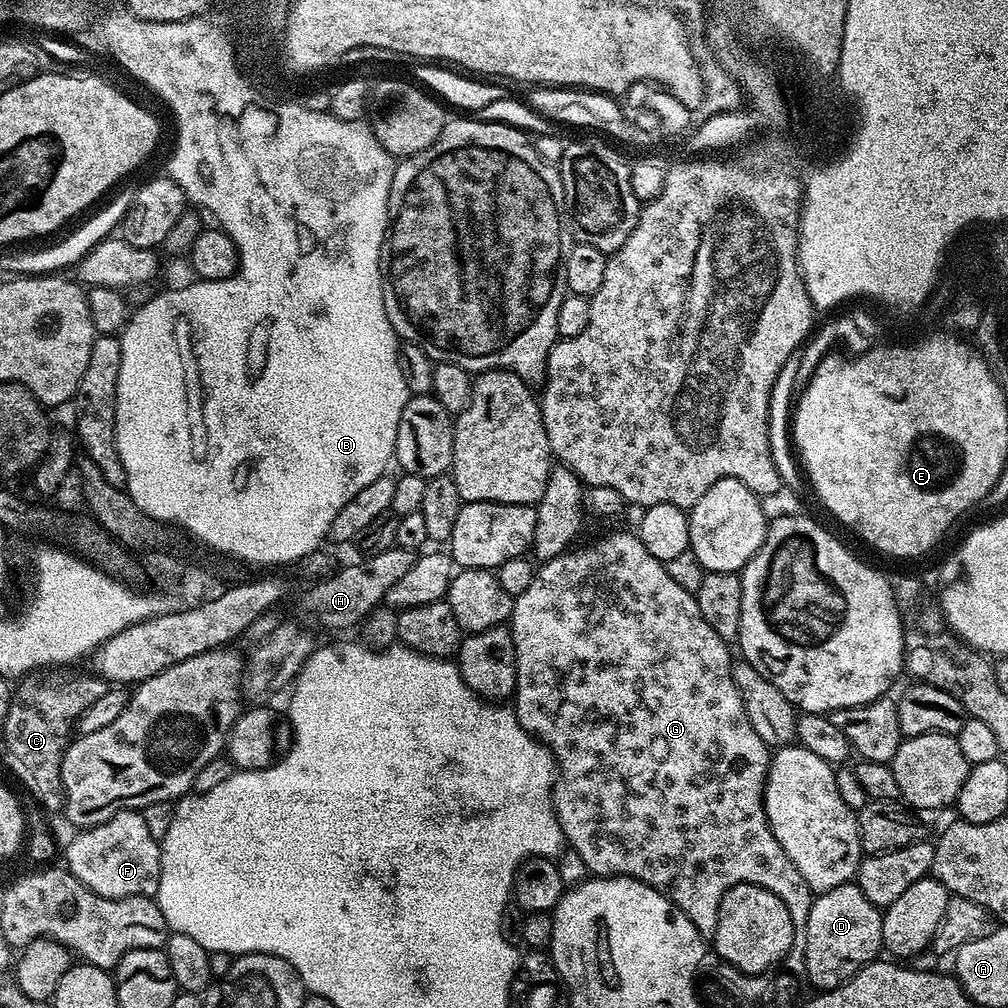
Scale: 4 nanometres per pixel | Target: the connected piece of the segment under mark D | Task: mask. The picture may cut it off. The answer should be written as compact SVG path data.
M854 882L819 893L806 918L805 977L816 990L831 990L881 955L884 939L881 909L875 908Z

